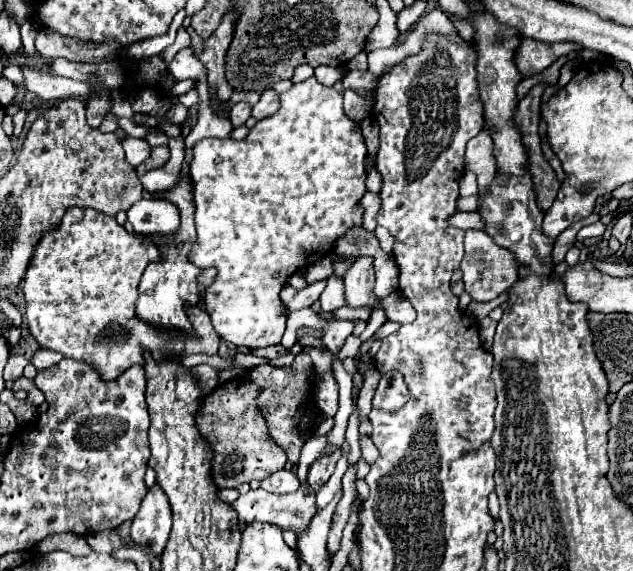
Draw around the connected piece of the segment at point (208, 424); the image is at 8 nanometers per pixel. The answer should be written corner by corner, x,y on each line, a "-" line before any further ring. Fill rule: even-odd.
240,376
240,382
228,380
220,384
212,394
206,396
206,402
202,402
196,424
200,434
208,438
214,450
212,476
218,488
238,488
244,482
264,480
282,470
286,464
286,452
270,438
266,420
256,404
260,390
262,388
252,380

